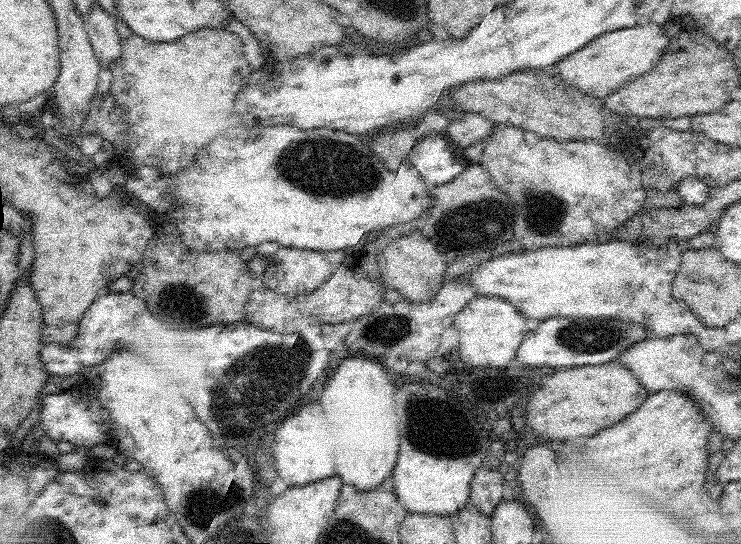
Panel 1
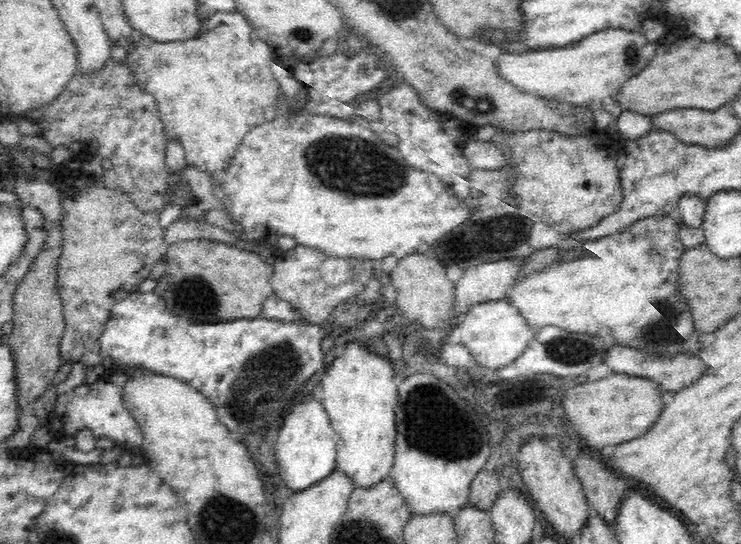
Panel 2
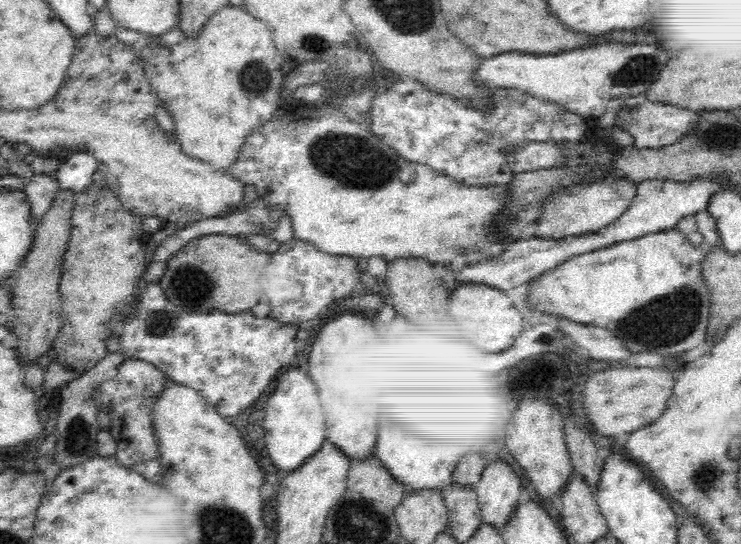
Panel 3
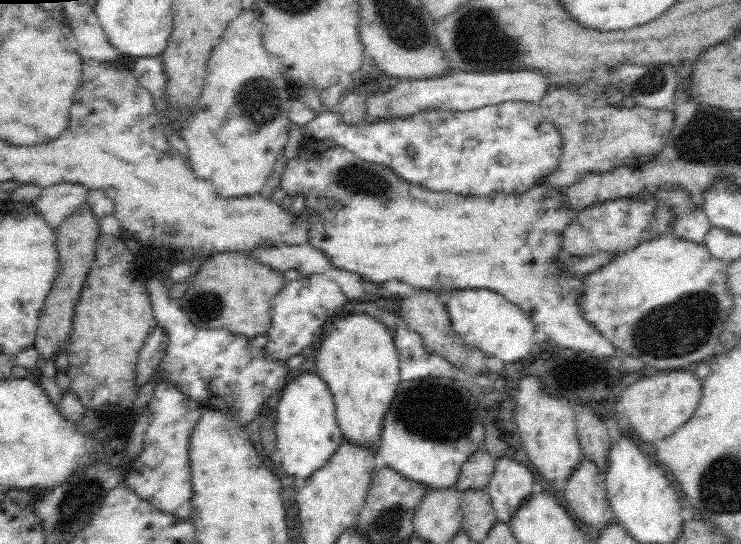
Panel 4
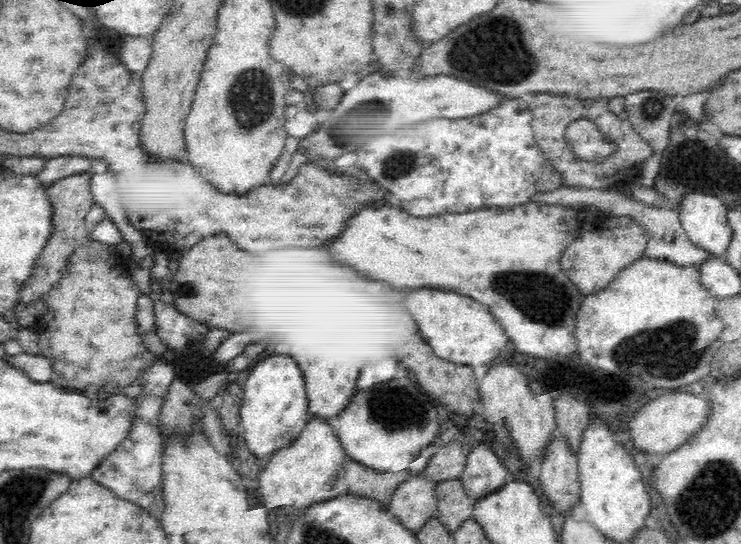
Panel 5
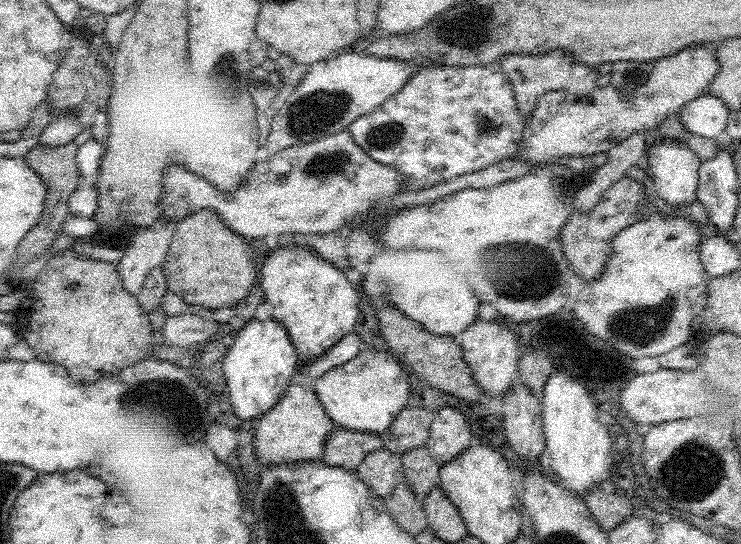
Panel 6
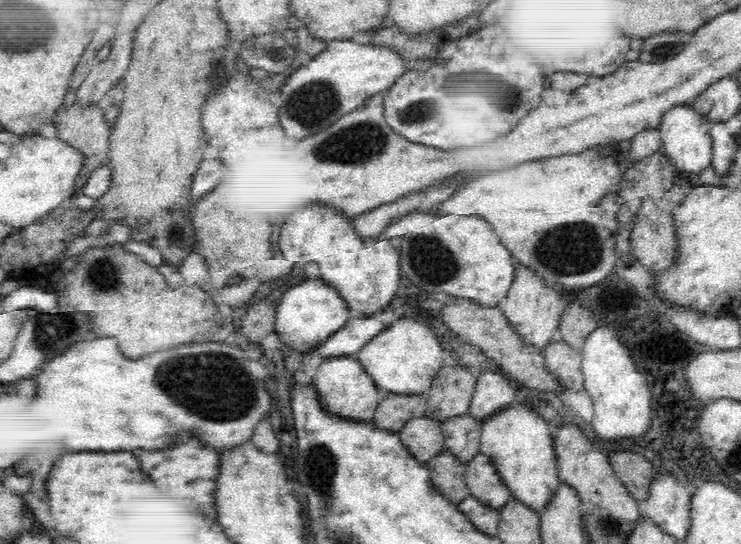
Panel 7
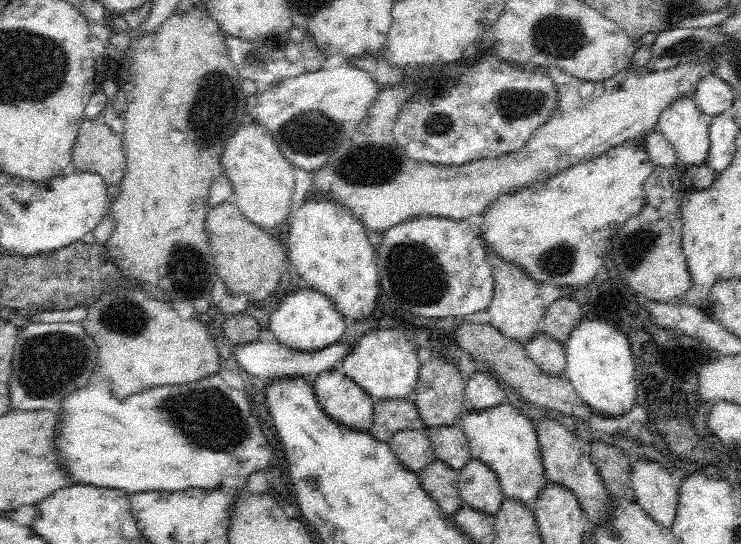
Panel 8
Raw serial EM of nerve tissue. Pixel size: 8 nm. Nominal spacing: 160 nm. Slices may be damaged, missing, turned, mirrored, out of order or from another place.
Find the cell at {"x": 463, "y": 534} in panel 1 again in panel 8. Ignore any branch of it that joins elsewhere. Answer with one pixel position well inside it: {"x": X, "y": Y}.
{"x": 451, "y": 446}

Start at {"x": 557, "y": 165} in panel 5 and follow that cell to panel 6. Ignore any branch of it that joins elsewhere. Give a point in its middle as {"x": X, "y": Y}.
{"x": 532, "y": 77}

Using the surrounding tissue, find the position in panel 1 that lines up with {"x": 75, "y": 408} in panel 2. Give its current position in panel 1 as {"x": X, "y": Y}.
{"x": 62, "y": 410}

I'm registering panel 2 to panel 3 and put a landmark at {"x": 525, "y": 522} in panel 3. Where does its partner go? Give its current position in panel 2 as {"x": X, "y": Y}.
{"x": 534, "y": 528}

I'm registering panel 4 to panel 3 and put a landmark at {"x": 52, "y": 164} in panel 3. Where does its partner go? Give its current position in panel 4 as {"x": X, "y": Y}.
{"x": 58, "y": 193}

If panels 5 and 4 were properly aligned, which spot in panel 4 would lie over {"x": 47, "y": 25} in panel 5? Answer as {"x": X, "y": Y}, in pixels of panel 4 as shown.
{"x": 48, "y": 49}

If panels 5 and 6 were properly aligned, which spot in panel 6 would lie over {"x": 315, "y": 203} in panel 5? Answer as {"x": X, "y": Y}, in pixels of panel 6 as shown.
{"x": 294, "y": 182}

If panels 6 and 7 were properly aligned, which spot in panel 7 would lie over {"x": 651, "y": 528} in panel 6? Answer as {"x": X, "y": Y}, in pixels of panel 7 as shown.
{"x": 694, "y": 509}

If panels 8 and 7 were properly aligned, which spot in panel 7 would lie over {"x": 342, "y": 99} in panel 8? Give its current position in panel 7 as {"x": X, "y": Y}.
{"x": 338, "y": 78}

